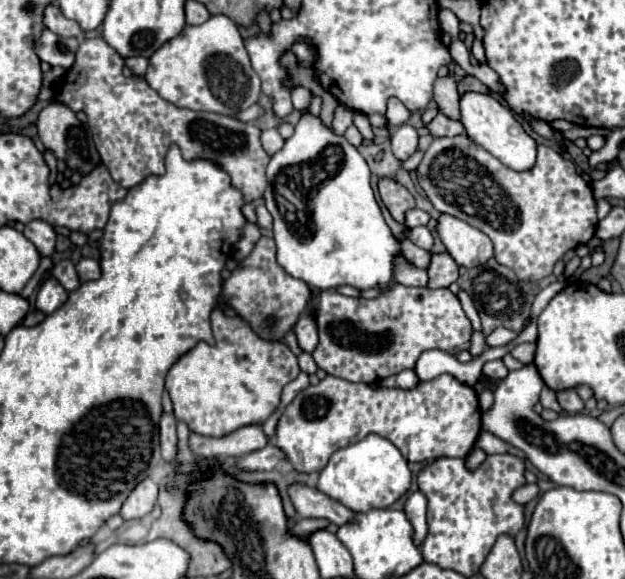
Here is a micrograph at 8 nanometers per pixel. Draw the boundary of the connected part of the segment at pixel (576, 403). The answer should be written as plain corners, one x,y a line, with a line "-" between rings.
575,389
559,391
559,393
557,393
557,401
561,403
561,407
563,407
567,413
581,413
583,407
585,407
583,399
577,395

